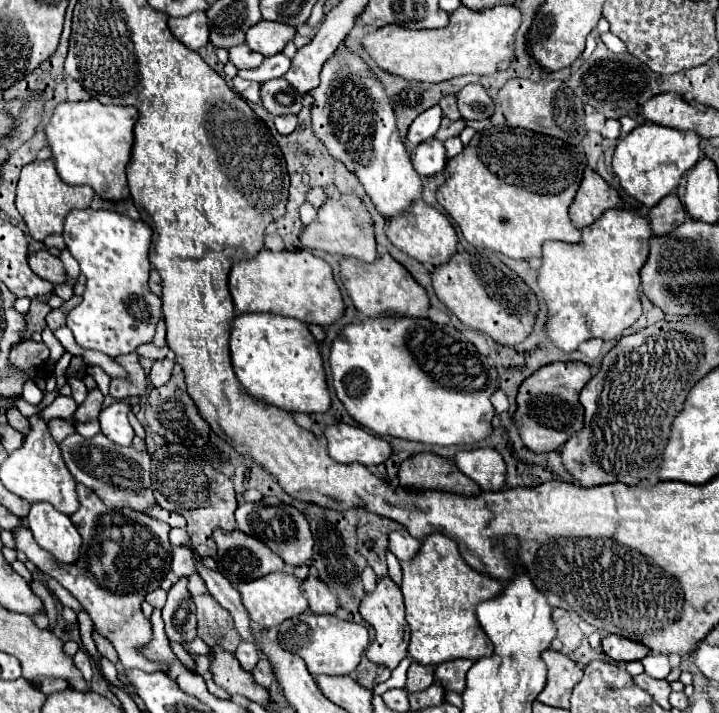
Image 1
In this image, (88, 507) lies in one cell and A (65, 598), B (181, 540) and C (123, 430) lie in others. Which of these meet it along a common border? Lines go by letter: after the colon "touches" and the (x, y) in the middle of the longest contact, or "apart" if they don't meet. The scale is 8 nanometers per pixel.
A: touches (65, 588)
B: touches (169, 539)
C: apart

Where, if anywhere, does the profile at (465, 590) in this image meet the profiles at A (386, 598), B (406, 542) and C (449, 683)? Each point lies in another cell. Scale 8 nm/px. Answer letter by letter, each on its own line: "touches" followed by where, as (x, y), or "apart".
A: touches (406, 621)
B: touches (414, 556)
C: touches (455, 658)

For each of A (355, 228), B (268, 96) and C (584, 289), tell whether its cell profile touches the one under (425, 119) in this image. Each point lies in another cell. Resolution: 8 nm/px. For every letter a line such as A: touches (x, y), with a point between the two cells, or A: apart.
A: apart
B: apart
C: apart

